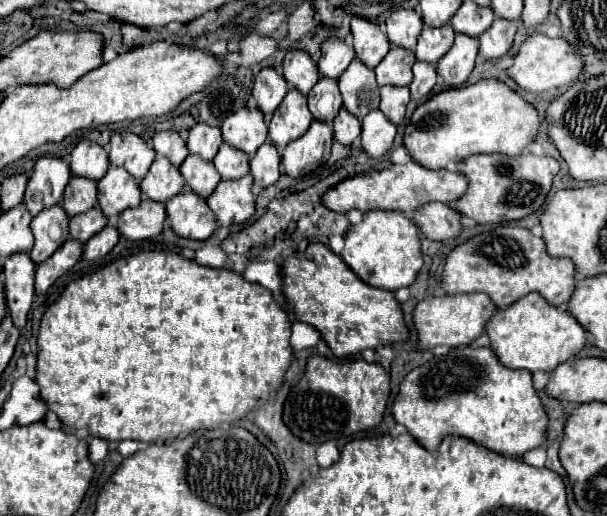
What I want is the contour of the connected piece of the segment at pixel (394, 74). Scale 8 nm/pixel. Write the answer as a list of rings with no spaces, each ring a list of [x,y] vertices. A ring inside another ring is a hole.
[[[391,47],[385,59],[375,67],[379,87],[393,85],[393,87],[407,87],[413,79],[411,67],[415,63],[415,55],[403,47]]]

